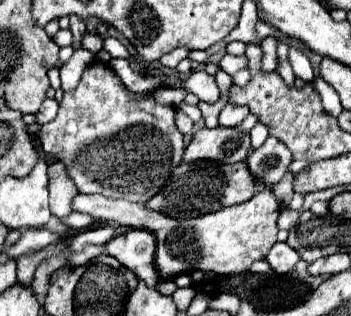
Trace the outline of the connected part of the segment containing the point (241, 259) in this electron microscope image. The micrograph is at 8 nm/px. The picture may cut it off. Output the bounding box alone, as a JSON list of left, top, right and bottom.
[73,189,279,279]

